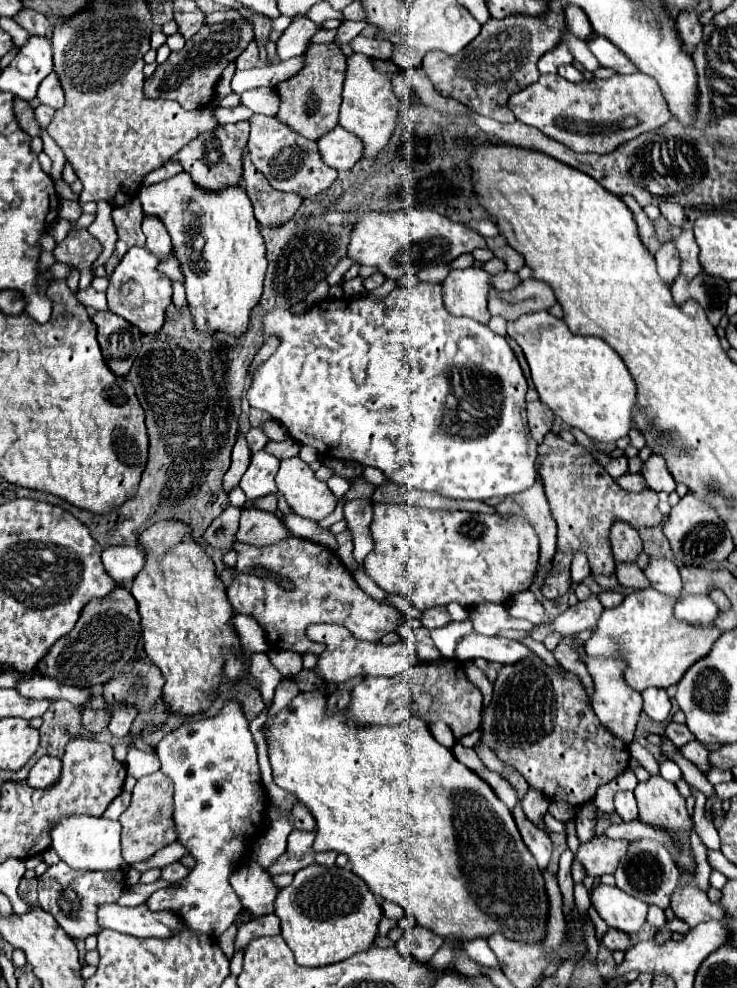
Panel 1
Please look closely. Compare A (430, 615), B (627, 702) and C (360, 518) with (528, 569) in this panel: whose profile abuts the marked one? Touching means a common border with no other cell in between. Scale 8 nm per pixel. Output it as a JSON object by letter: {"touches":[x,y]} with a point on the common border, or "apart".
{"A":{"touches":[433,606]},"B":"apart","C":{"touches":[370,533]}}

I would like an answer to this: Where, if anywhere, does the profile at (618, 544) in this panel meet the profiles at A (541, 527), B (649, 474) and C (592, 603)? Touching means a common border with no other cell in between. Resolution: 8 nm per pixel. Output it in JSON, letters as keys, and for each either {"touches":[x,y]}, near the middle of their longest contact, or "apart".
{"A":"apart","B":"apart","C":"apart"}

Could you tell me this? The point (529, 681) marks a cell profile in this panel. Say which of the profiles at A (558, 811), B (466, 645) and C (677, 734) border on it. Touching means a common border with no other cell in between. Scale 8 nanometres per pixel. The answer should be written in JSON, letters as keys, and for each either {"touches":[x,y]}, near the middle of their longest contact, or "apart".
{"A":{"touches":[565,802]},"B":{"touches":[518,660]},"C":"apart"}

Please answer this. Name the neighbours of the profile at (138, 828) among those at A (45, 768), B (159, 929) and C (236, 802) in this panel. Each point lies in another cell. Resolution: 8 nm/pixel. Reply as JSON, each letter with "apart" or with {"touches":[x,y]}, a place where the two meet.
{"A":"apart","B":"apart","C":{"touches":[173,801]}}

